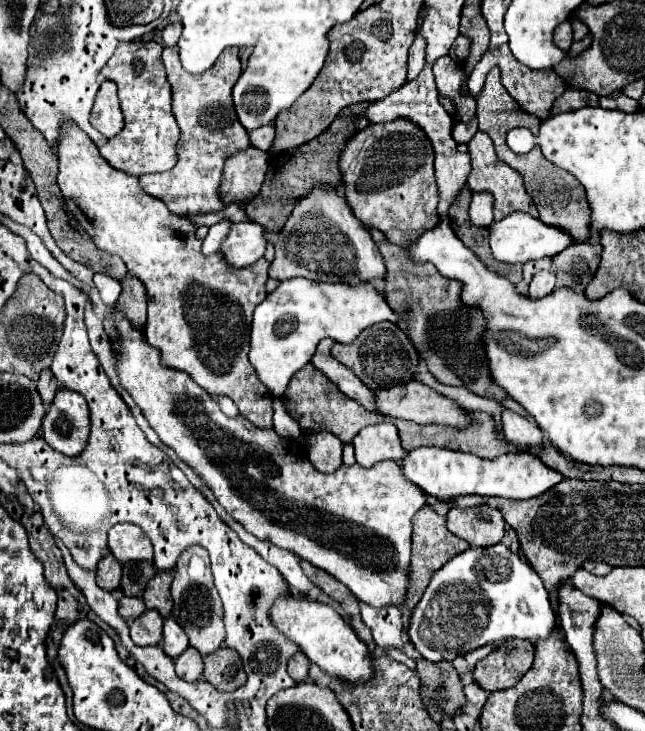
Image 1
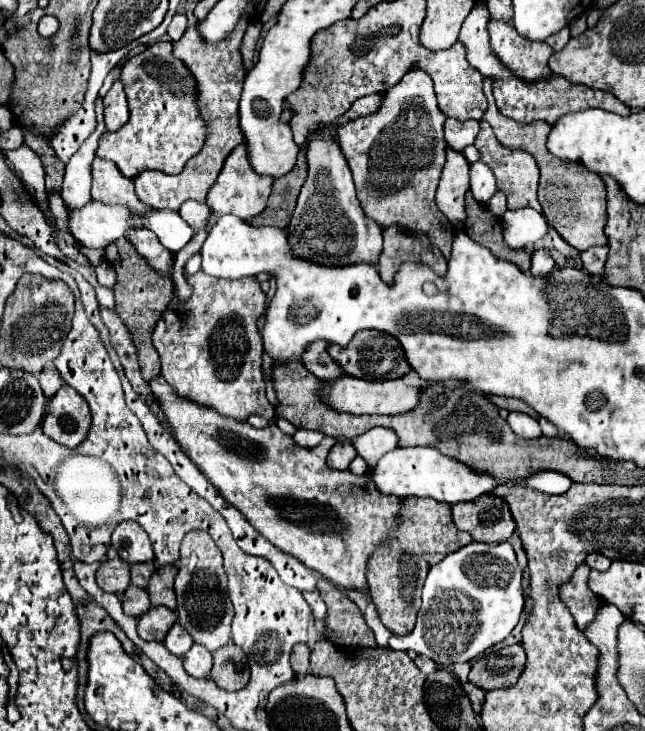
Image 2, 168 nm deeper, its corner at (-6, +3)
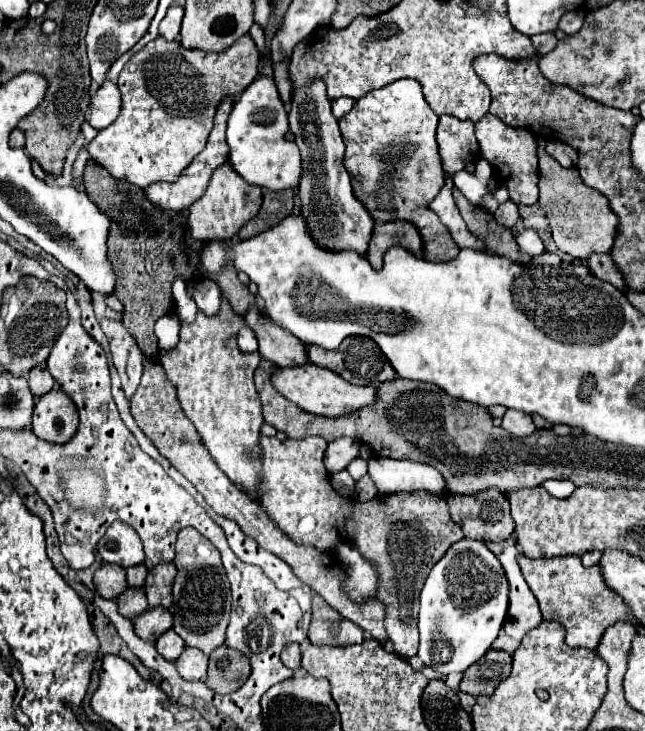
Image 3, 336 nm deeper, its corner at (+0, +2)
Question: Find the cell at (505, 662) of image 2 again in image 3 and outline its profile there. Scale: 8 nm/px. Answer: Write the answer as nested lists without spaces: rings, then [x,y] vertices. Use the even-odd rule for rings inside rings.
[[[488,650],[476,664],[472,664],[460,682],[460,690],[472,696],[494,694],[498,684],[510,676],[512,656],[502,650]]]

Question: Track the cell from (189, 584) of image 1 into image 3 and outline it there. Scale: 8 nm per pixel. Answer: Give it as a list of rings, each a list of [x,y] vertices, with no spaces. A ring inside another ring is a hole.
[[[184,528],[176,540],[174,566],[178,568],[174,580],[174,604],[170,606],[174,616],[174,630],[184,638],[186,646],[194,646],[204,654],[210,654],[224,644],[232,600],[230,582],[222,568],[220,552],[196,528]]]

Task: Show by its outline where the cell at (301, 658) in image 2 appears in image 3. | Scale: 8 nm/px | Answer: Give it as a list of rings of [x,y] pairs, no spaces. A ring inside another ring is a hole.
[[[296,642],[288,644],[284,650],[282,650],[282,662],[284,666],[288,666],[290,670],[298,670],[300,668],[300,658],[302,658],[302,652],[300,652],[300,646]]]

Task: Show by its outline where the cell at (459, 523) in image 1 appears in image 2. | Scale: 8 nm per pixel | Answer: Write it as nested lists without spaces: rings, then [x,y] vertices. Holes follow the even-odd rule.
[[[492,493],[454,505],[452,517],[458,529],[470,533],[472,539],[480,543],[502,543],[510,539],[516,529],[510,507]]]

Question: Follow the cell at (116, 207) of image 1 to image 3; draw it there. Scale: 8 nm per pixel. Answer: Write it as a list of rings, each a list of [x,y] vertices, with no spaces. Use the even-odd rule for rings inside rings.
[[[222,294],[222,304],[218,314],[208,316],[202,310],[198,310],[196,320],[192,324],[182,324],[180,328],[180,342],[166,352],[160,352],[160,364],[164,368],[166,378],[174,384],[178,392],[178,400],[182,404],[184,414],[190,418],[190,422],[196,426],[198,434],[202,436],[204,446],[208,446],[208,452],[212,454],[214,462],[218,464],[220,470],[242,490],[246,490],[250,496],[254,496],[256,486],[258,486],[258,472],[260,472],[260,462],[258,462],[258,436],[260,436],[260,426],[264,422],[262,410],[260,410],[260,398],[254,388],[254,370],[258,368],[260,354],[258,352],[242,352],[236,344],[236,336],[240,328],[246,326],[244,316],[236,314]]]

